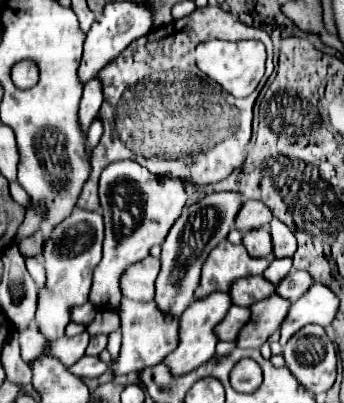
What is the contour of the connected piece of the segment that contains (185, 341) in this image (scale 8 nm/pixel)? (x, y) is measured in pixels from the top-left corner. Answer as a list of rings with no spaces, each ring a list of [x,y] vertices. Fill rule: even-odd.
[[[210,293],[208,297],[204,299],[196,299],[182,315],[180,315],[180,321],[178,321],[178,347],[162,361],[170,373],[174,377],[180,377],[180,375],[186,375],[190,371],[194,371],[198,365],[206,363],[212,355],[214,355],[214,347],[218,343],[216,335],[212,333],[214,325],[224,319],[224,313],[228,311],[230,307],[230,301],[228,301],[228,293]]]

